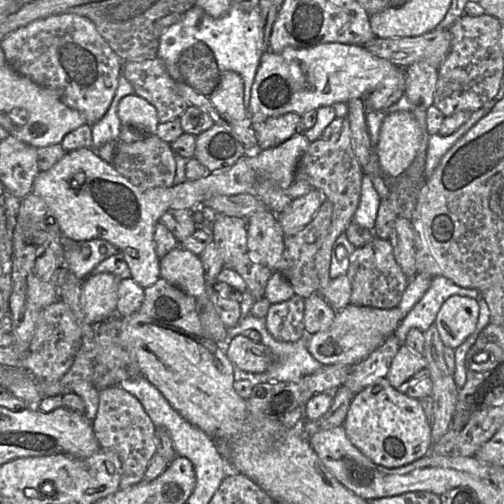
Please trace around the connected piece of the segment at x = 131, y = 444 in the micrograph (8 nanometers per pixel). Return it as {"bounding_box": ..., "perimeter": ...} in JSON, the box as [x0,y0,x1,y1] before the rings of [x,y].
{"bounding_box":[92,385,156,489],"perimeter":[[[118,385],[99,390],[99,406],[92,421],[94,435],[100,447],[118,454],[122,463],[119,489],[138,484],[156,453],[155,426],[141,403],[132,394]]]}

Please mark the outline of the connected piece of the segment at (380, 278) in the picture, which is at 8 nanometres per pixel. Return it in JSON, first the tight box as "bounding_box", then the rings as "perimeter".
{"bounding_box":[346,236,409,309],"perimeter":[[[376,236],[370,243],[356,248],[350,255],[346,276],[351,283],[351,304],[380,309],[396,307],[401,301],[409,280],[397,263],[389,240]]]}

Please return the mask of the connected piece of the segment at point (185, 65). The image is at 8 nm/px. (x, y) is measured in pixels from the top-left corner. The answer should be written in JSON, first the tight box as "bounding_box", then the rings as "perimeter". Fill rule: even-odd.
{"bounding_box":[178,42,221,97],"perimeter":[[[197,42],[181,53],[178,68],[182,81],[207,97],[220,81],[221,72],[214,54],[203,42]]]}

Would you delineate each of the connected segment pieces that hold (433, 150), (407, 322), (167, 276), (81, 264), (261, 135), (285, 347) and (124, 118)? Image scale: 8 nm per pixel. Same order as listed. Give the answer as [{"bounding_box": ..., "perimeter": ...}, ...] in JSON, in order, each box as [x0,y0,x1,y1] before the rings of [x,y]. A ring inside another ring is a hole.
[{"bounding_box":[425,99,497,178],"perimeter":[[[497,99],[487,103],[477,111],[472,112],[471,117],[457,131],[448,136],[429,135],[426,151],[425,176],[429,178],[438,166],[441,158],[453,147],[453,145],[465,135],[482,117],[487,115],[495,106]]]},{"bounding_box":[395,276,480,344],"perimeter":[[[444,276],[433,277],[428,290],[402,319],[395,331],[401,344],[404,344],[410,329],[417,328],[424,332],[433,325],[442,304],[452,295],[478,299],[480,291],[461,287]]]},{"bounding_box":[160,245,206,299],"perimeter":[[[177,245],[160,259],[160,276],[196,299],[206,292],[199,255],[181,246]]]},{"bounding_box":[61,235,119,280],"perimeter":[[[61,235],[61,240],[65,250],[64,266],[80,280],[86,279],[100,262],[119,252],[113,244],[103,239],[73,241]],[[82,245],[91,249],[88,258],[83,257]],[[101,246],[106,248],[105,253],[100,251]]]},{"bounding_box":[250,113,304,150],"perimeter":[[[286,113],[279,116],[250,116],[258,147],[265,150],[304,132],[301,115]]]},{"bounding_box":[227,314,323,385],"perimeter":[[[252,314],[240,319],[237,325],[228,327],[227,340],[244,331],[255,329],[261,336],[260,343],[269,347],[273,353],[273,364],[264,372],[256,375],[240,375],[250,377],[253,385],[264,382],[295,382],[301,377],[313,374],[323,364],[317,361],[307,349],[307,336],[295,342],[276,340],[266,327],[266,319]]]},{"bounding_box":[117,94,160,134],"perimeter":[[[136,94],[127,95],[120,100],[117,114],[122,125],[145,134],[155,134],[160,123],[156,108]]]}]

